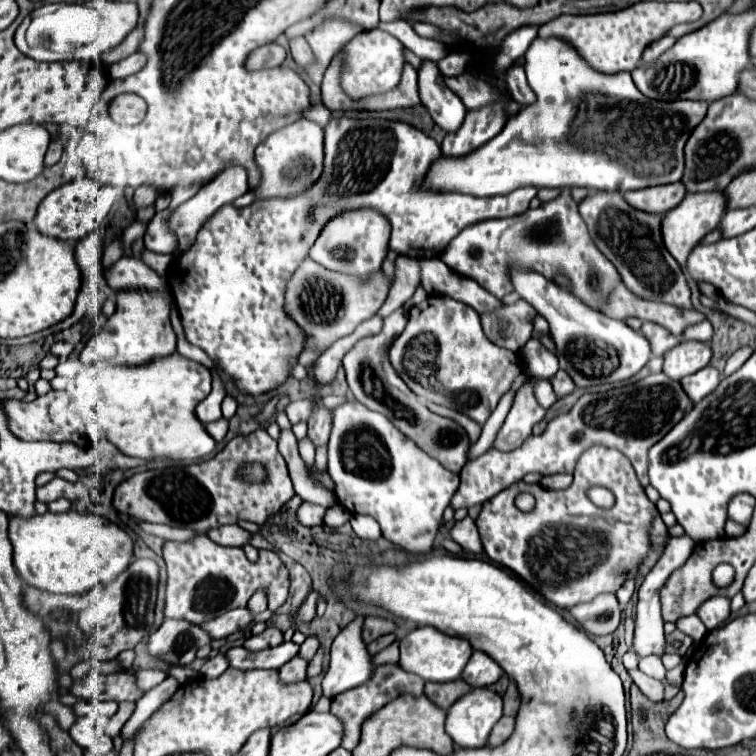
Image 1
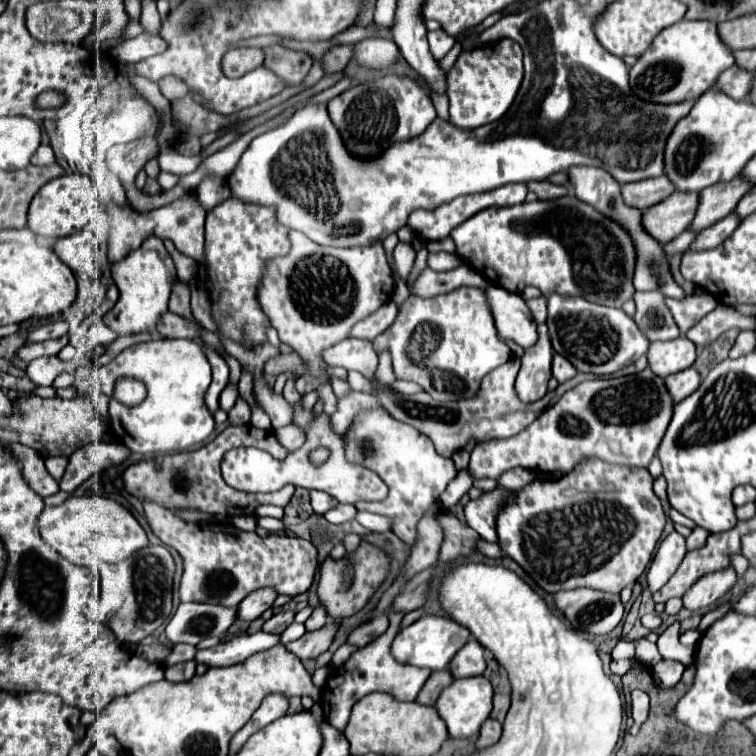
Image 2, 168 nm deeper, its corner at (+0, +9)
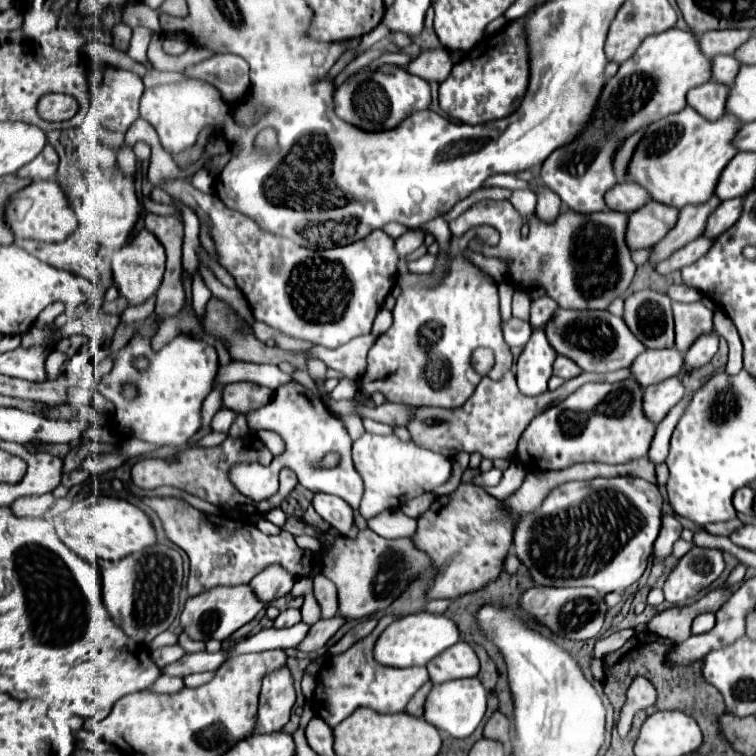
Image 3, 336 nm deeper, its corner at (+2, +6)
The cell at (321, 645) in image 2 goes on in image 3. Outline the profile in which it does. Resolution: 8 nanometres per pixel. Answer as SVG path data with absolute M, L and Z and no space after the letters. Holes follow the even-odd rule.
M334 616L332 620L318 620L316 624L310 626L310 632L306 634L306 638L296 646L296 650L300 652L314 652L320 650L328 644L328 640L340 630L340 626L346 620L342 616Z

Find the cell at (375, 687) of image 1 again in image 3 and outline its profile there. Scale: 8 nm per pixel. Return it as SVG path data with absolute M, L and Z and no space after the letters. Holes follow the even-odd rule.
M402 614L382 616L370 636L356 642L346 652L324 660L324 664L316 676L318 686L314 690L310 706L312 706L314 714L318 718L322 718L326 724L330 724L332 728L338 726L346 716L350 716L360 706L370 706L370 708L378 706L376 710L382 714L400 712L406 708L406 704L414 696L414 692L430 680L426 668L418 668L418 666L416 668L390 668L390 666L382 666L374 660L376 638L398 618L402 618Z

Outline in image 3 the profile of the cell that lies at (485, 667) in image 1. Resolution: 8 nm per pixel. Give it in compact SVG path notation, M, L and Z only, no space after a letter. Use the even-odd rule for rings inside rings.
M458 642L444 656L436 656L432 664L426 666L430 672L430 680L434 684L442 684L456 678L474 678L480 670L480 662L476 652L466 642Z

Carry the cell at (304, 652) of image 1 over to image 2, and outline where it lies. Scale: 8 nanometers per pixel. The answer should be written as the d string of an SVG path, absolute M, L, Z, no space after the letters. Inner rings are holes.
M320 603L320 605L314 609L314 613L310 615L310 619L308 619L304 625L306 625L308 631L314 631L314 629L320 629L322 625L326 625L326 621L328 621L328 613L326 613L324 605Z

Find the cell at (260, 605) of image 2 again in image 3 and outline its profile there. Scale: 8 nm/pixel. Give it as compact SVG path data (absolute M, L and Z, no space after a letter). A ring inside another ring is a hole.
M266 568L264 572L260 572L260 576L252 578L252 592L256 594L256 598L266 606L276 598L286 596L294 586L292 576L288 576L288 572L284 572L284 568Z

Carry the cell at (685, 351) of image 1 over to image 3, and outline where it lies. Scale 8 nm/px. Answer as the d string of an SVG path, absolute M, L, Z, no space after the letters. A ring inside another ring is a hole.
M662 348L662 350L646 350L632 364L632 376L640 380L640 386L646 388L650 384L658 384L666 378L680 374L684 366L684 354L678 348Z

